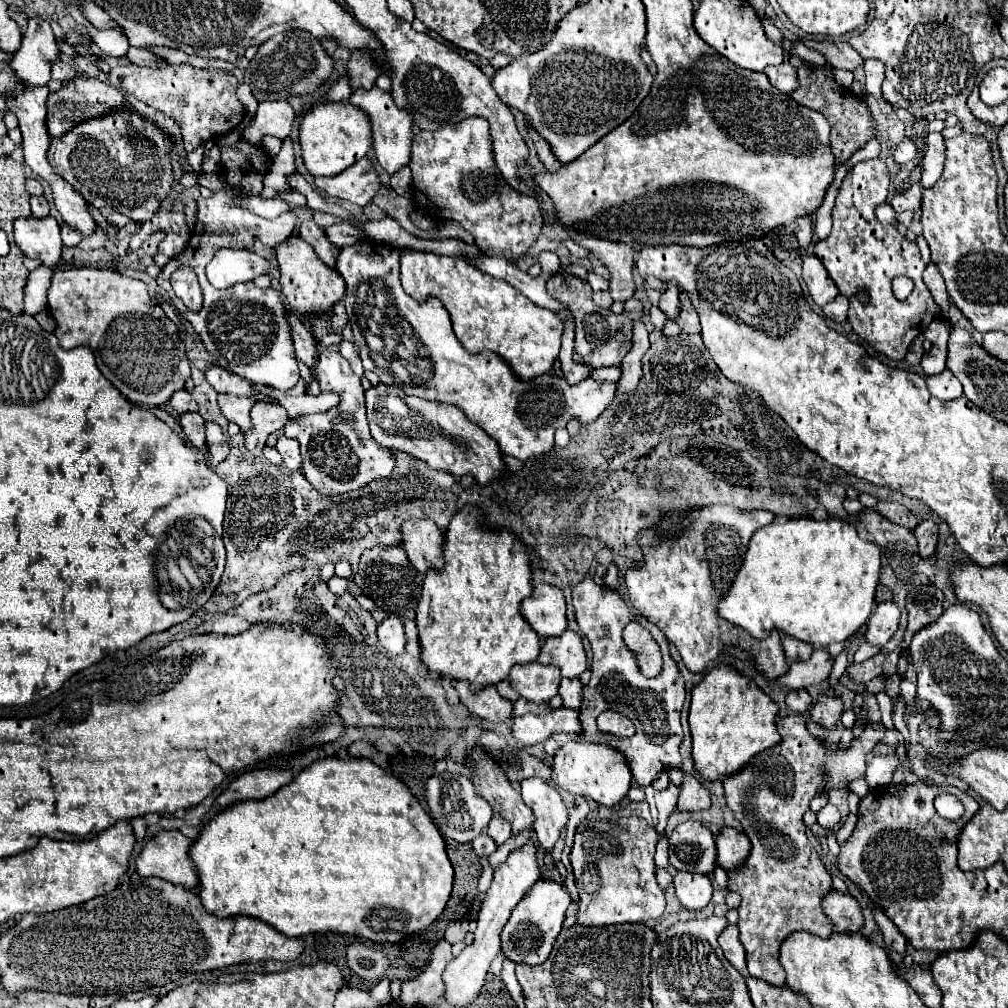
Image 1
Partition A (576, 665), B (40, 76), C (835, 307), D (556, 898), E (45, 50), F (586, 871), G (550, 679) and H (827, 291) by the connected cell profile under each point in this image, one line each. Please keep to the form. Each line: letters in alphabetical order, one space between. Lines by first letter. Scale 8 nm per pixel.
A
B E
C
D
F
G
H

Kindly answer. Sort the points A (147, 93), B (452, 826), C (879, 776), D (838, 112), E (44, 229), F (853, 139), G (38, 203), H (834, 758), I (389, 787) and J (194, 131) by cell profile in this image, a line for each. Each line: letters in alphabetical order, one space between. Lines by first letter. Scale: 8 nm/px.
A J
B
C
D F
E
G
H
I

